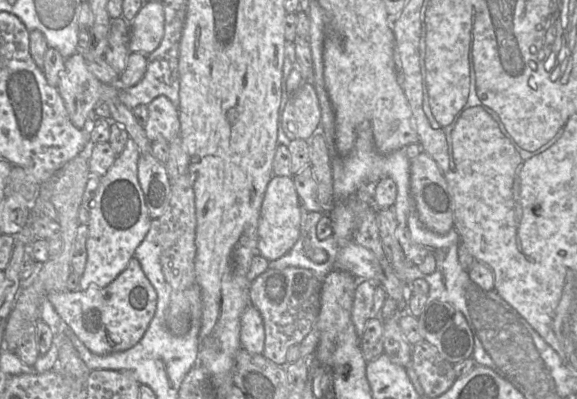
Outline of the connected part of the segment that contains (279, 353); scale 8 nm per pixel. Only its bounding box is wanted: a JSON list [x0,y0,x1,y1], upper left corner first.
[250,266,323,365]

